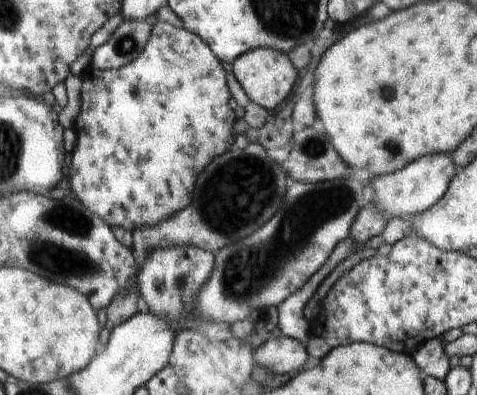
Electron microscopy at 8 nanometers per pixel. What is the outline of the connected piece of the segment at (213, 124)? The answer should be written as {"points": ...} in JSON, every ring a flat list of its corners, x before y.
{"points":[[154,22,151,36,147,40,145,50,127,66,119,70,97,70,89,68,82,75,81,108,80,115,75,120,74,128,79,134,79,146,72,151,73,158,70,172,67,174,67,185,72,192,71,198,77,198,93,214,97,214,109,228,123,227,132,231,135,226,155,226,159,222,165,222,173,214,185,210,191,202,193,190,196,187,197,176,205,170,205,166,211,162,211,158,221,156,234,146,233,124,237,119,234,111,229,108,228,102,231,98,227,88,226,72,223,70,220,60,211,52,208,44,201,40,200,36,189,32,183,27,175,27,166,22]]}

